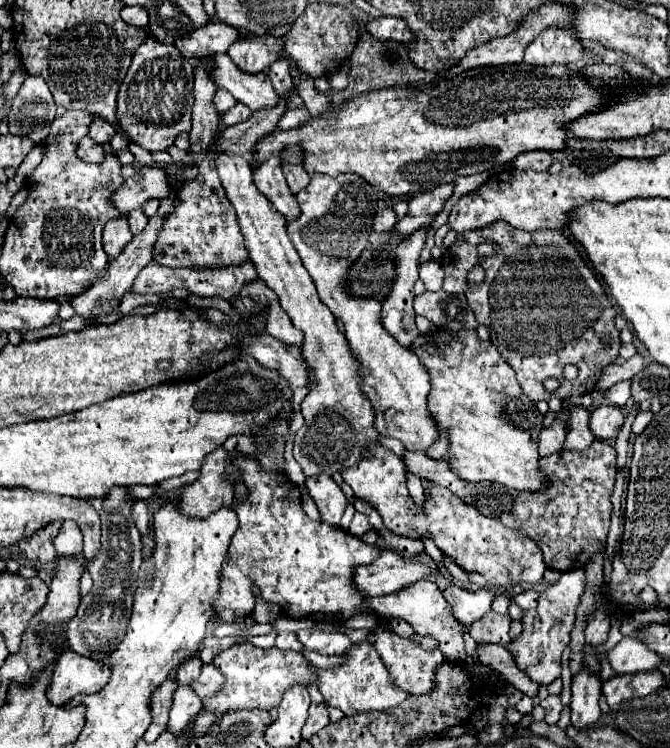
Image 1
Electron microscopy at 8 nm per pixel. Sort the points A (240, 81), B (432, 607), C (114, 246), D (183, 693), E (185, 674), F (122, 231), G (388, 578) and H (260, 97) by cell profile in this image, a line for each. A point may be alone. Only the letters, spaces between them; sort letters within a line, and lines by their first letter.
A H
B
C F
D
E
G

